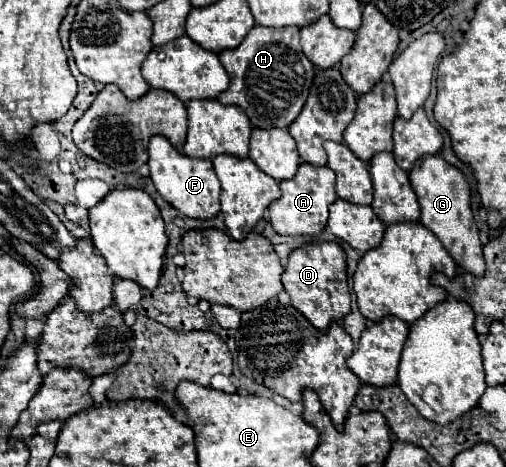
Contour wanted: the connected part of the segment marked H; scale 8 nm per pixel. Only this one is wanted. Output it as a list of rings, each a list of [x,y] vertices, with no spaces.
[[[255,25],[241,45],[221,51],[219,59],[231,77],[229,89],[217,97],[223,105],[239,105],[253,127],[289,127],[295,121],[315,75],[315,65],[301,49],[299,27],[269,29]]]

